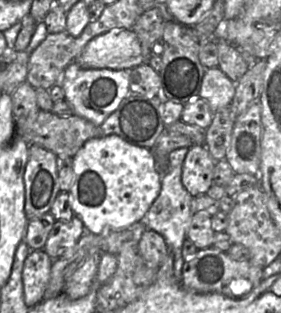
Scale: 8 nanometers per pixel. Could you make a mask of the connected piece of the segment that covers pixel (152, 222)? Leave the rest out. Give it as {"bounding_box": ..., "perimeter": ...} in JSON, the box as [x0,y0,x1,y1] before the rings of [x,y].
{"bounding_box":[140,148,195,283],"perimeter":[[[179,148],[172,151],[168,156],[168,169],[167,172],[161,172],[161,191],[159,196],[151,205],[146,216],[140,221],[145,225],[146,229],[154,230],[160,233],[167,243],[169,251],[172,252],[174,257],[174,273],[182,283],[182,271],[185,259],[182,255],[182,246],[184,240],[188,237],[187,231],[191,223],[192,215],[195,213],[195,199],[185,189],[182,183],[182,168],[184,159],[190,148]]]}

